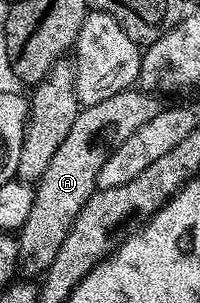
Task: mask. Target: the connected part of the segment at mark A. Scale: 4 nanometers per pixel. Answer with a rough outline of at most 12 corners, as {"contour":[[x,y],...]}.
{"contour":[[128,89],[83,107],[34,186],[20,278],[47,271],[108,157],[152,118]]}

